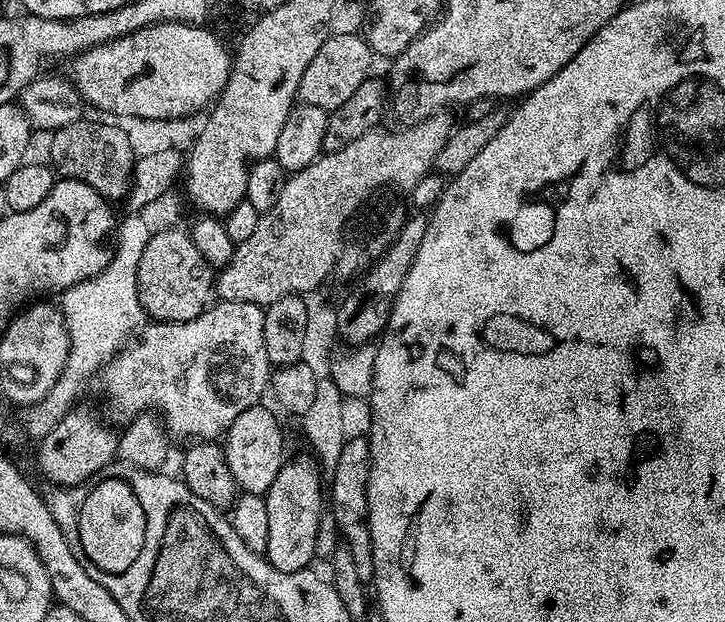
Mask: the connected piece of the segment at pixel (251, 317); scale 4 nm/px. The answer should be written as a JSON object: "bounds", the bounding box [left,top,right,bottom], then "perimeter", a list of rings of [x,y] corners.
{"bounds":[104,298,270,442],"perimeter":[[[231,298],[221,300],[224,300],[221,304],[213,303],[205,308],[203,314],[190,322],[149,323],[135,337],[134,342],[125,344],[115,357],[104,365],[104,392],[120,407],[125,418],[155,410],[169,437],[176,439],[177,436],[180,440],[185,439],[184,441],[195,438],[200,442],[212,442],[223,437],[234,418],[242,414],[242,410],[250,410],[250,406],[265,399],[263,396],[266,396],[270,388],[270,365],[266,358],[266,342],[262,338],[264,308]]]}

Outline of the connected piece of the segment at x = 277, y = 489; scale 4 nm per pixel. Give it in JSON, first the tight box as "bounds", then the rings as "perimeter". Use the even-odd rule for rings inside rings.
{"bounds":[265,455,326,572],"perimeter":[[[311,455],[300,456],[297,460],[289,459],[282,466],[278,478],[274,478],[274,486],[265,492],[266,514],[270,525],[270,539],[266,542],[266,559],[274,566],[274,570],[283,572],[303,572],[309,567],[308,563],[316,560],[314,542],[318,533],[320,513],[326,508],[326,488],[322,485],[321,468]]]}

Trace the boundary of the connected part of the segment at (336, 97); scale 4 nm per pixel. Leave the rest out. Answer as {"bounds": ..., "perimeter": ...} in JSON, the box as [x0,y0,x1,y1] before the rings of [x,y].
{"bounds":[296,32,374,111],"perimeter":[[[340,32],[329,35],[326,42],[322,42],[322,50],[314,54],[310,66],[306,66],[306,74],[302,74],[302,82],[298,82],[296,98],[299,103],[318,106],[324,111],[337,109],[350,99],[350,94],[362,86],[362,82],[369,79],[374,61],[371,46],[364,40],[363,35],[352,32]]]}

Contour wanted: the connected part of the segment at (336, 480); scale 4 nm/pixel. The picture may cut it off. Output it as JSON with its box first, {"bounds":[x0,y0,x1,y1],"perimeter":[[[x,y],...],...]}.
{"bounds":[330,437,374,581],"perimeter":[[[368,437],[350,438],[339,452],[338,463],[330,479],[330,509],[334,512],[339,539],[350,550],[358,578],[371,581],[374,554],[370,542],[370,522],[368,521],[368,483],[370,482],[370,446]]]}

